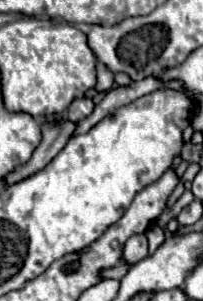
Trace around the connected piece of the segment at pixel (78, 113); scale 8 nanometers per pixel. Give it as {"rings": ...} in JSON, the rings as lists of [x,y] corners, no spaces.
{"rings":[[[79,97],[75,99],[69,109],[67,109],[67,119],[69,121],[81,121],[93,113],[93,101],[89,97]]]}

